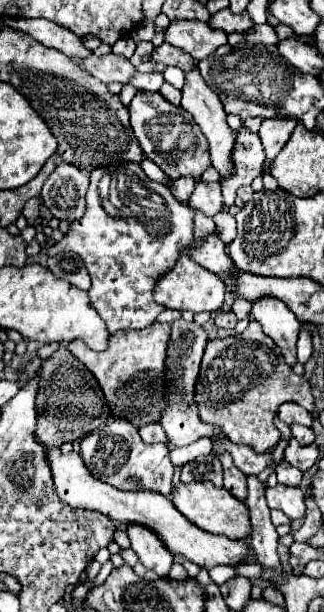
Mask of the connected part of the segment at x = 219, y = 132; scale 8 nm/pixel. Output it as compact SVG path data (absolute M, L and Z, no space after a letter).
M194 67L194 69L190 69L186 73L186 83L184 83L184 89L182 89L182 107L194 117L194 121L204 131L204 135L206 135L206 139L210 143L210 161L212 161L212 165L218 169L220 175L228 175L232 171L230 153L232 153L232 147L234 147L234 133L230 131L230 127L226 123L226 113L224 113L222 101L208 87L208 83L202 79L198 67Z

